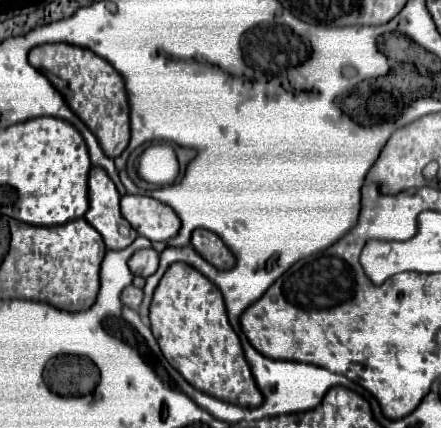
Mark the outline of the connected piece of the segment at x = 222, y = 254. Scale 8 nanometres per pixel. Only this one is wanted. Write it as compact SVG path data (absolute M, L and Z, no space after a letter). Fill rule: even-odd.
M194 230L192 246L206 262L220 270L230 270L236 264L236 258L230 252L230 248L210 230Z

